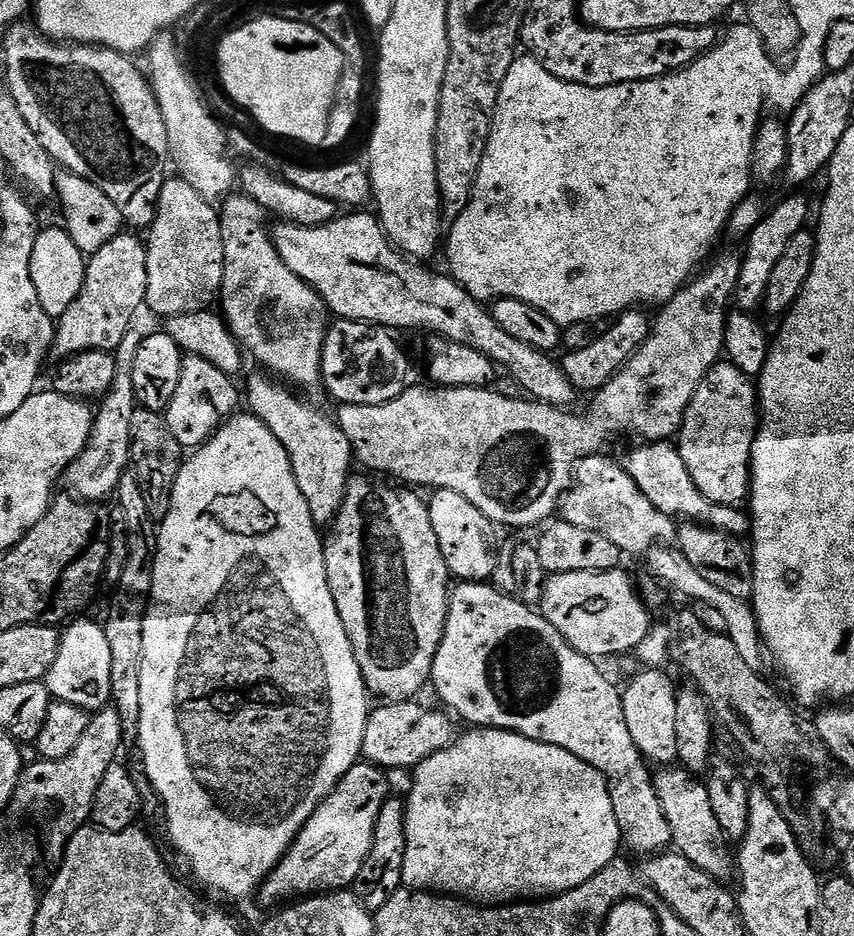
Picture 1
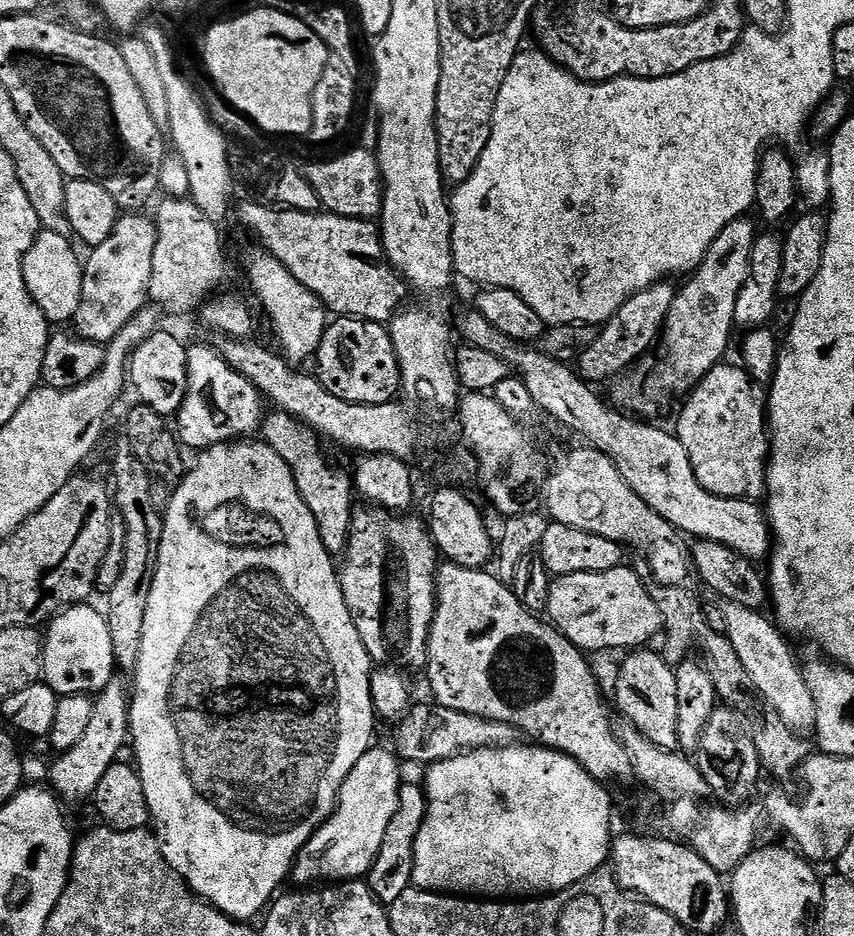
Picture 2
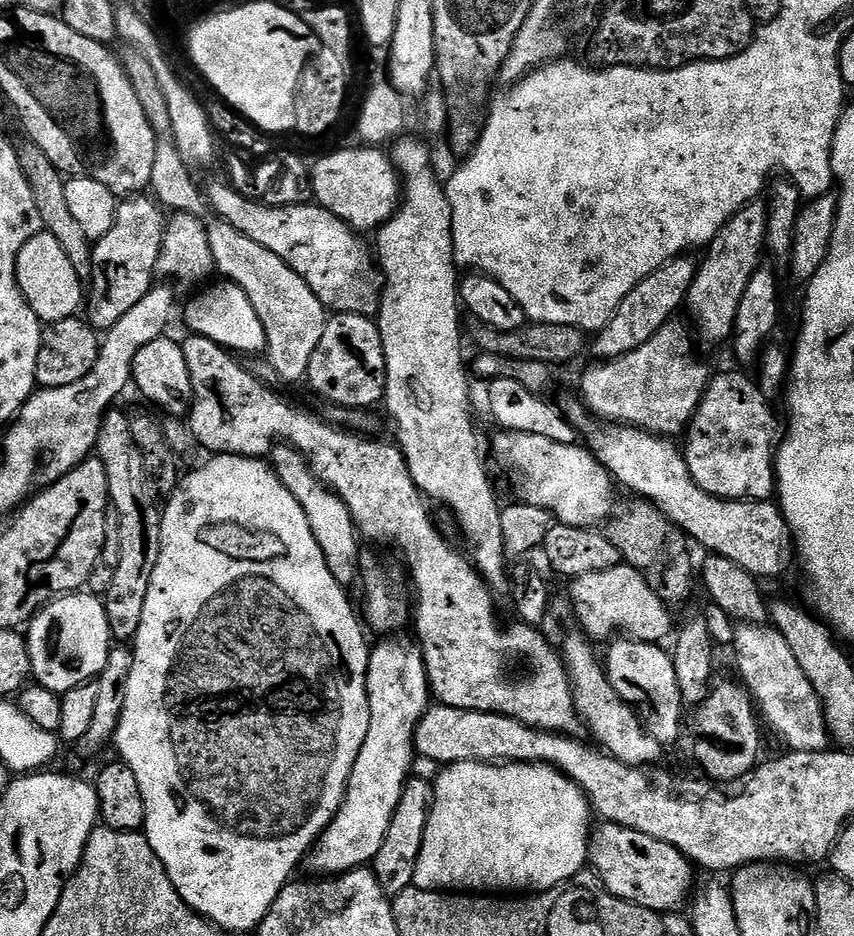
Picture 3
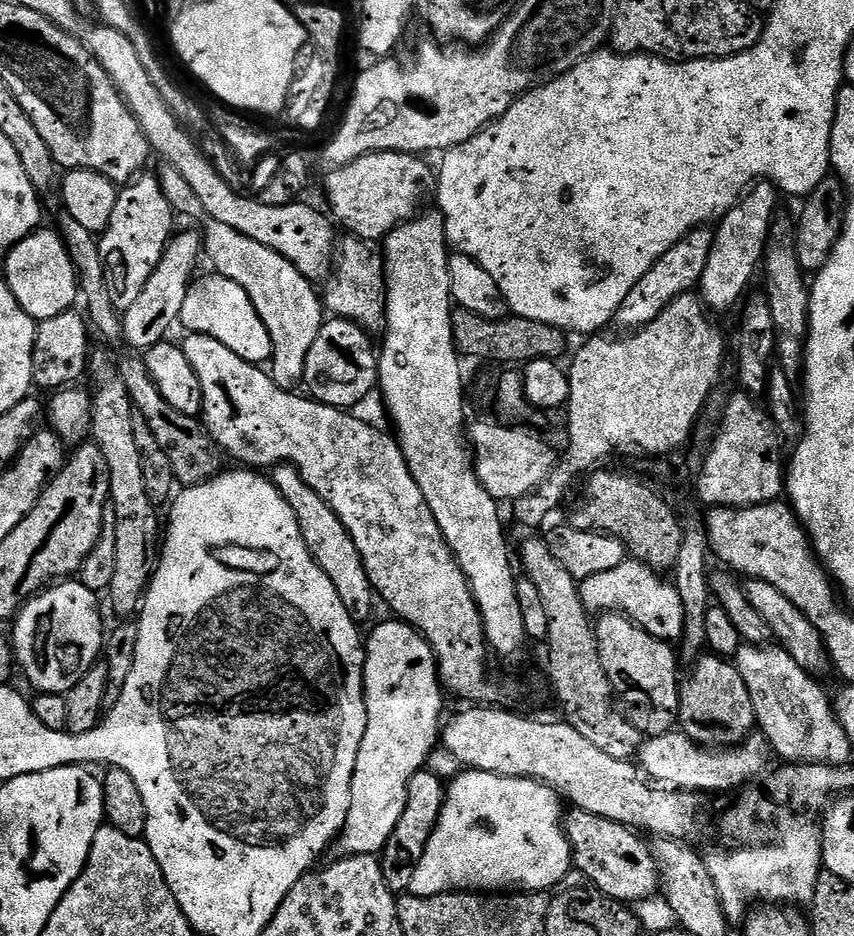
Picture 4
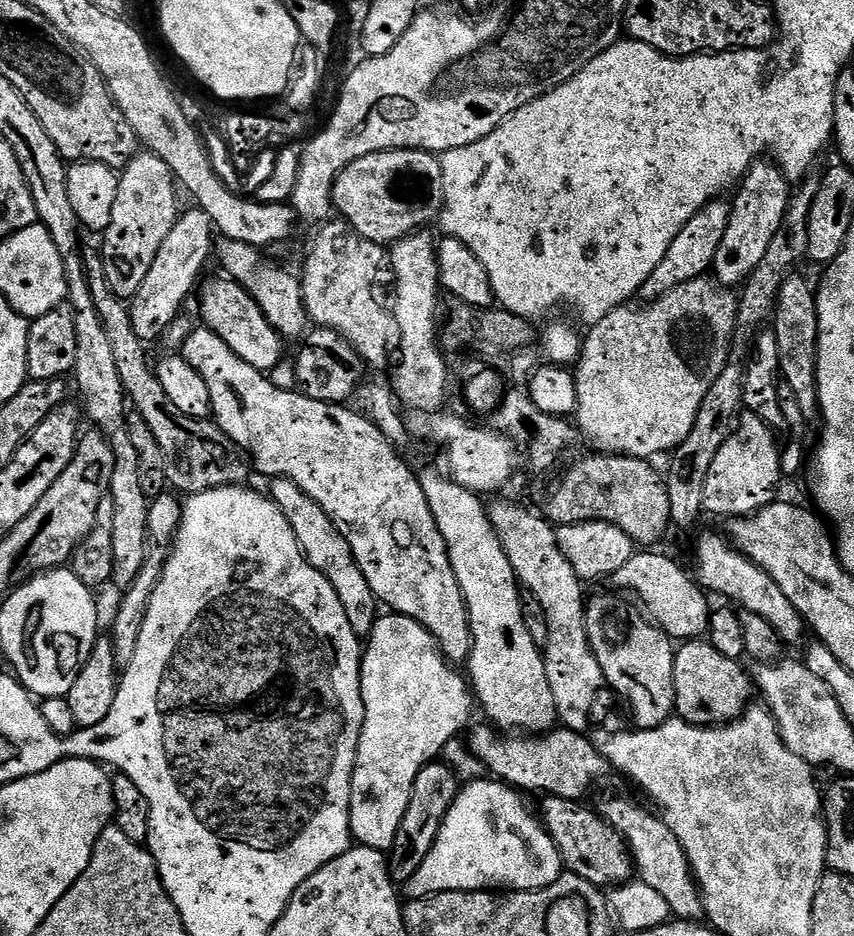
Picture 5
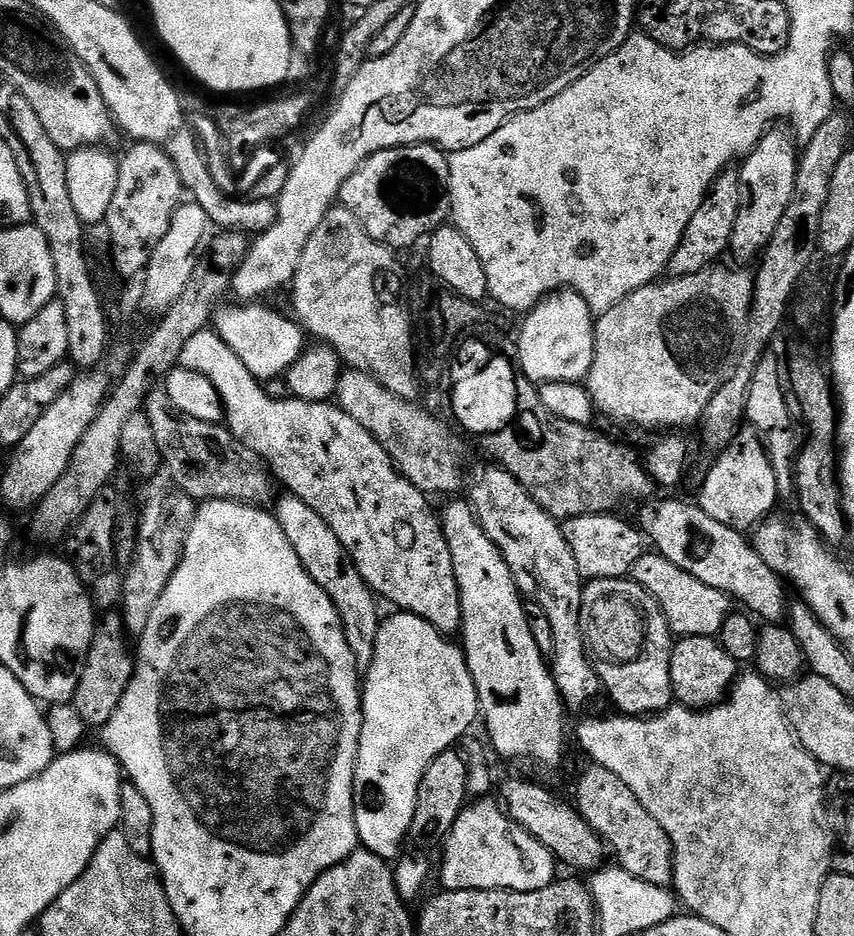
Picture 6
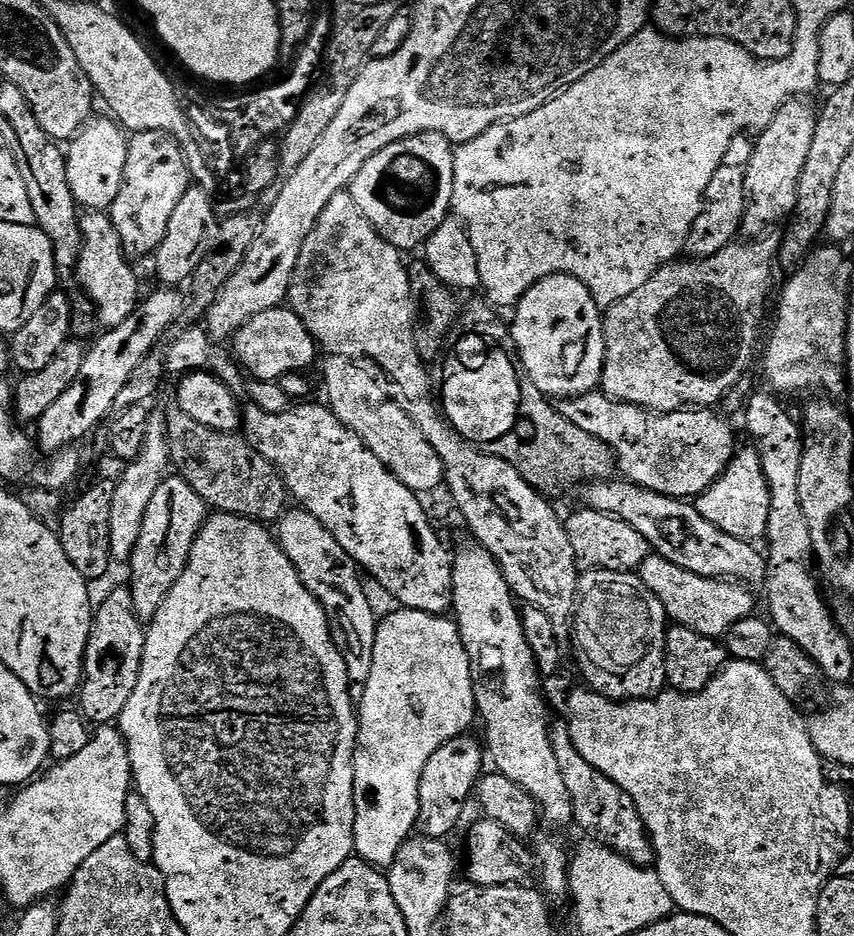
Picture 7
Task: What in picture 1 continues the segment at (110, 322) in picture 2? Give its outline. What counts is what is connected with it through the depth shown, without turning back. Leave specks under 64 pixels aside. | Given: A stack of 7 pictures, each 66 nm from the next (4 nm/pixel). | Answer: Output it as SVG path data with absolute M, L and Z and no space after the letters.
M121 231L120 235L106 242L102 250L87 257L88 269L82 290L78 298L70 302L70 310L55 321L54 352L57 357L67 358L83 352L114 353L126 332L133 328L136 311L145 307L148 285L148 250L145 241L136 236L139 235Z

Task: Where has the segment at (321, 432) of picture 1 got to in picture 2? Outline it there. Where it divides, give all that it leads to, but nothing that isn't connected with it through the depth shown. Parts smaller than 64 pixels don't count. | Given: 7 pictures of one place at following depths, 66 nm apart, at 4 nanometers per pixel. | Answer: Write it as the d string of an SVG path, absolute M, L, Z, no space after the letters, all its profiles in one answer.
M279 410L273 411L263 421L263 432L263 443L270 445L278 454L278 458L282 458L282 462L286 462L286 466L292 472L294 482L298 486L298 494L302 494L302 502L306 502L306 506L310 506L310 514L314 514L314 522L318 524L318 534L326 550L333 554L343 553L348 547L348 527L352 525L354 511L353 479L349 473L347 476L342 469L328 464L327 454L320 452L321 437L306 428L295 417Z

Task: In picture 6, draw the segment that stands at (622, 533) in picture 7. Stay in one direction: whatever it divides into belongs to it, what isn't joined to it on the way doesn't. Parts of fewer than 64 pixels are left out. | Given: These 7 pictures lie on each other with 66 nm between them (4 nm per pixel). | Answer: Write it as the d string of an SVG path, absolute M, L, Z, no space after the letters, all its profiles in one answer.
M606 512L575 516L563 521L566 546L570 546L570 554L574 554L574 562L578 562L578 574L585 581L627 577L634 562L646 555L646 537L633 521L632 524L623 520L620 514Z

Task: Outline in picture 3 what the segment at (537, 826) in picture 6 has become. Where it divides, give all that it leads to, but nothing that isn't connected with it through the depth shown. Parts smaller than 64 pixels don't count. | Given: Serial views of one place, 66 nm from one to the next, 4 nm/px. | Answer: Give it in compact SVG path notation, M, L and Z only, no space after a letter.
M604 822L591 833L588 858L591 871L600 877L600 883L606 891L614 894L619 900L661 914L675 913L679 909L676 907L684 899L687 901L693 891L694 865L691 860L686 859L674 846L658 842L658 838L650 838L650 834L624 828L621 824Z

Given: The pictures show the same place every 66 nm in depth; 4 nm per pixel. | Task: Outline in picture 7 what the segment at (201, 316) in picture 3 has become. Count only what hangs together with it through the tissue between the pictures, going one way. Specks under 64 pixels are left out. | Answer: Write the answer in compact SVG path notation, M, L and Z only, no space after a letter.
M288 306L271 308L247 320L236 331L234 343L234 356L242 365L243 371L247 375L249 372L250 375L257 376L256 380L260 382L279 381L286 373L307 371L316 358L316 352L318 353L318 345L313 336L306 330L296 312Z

